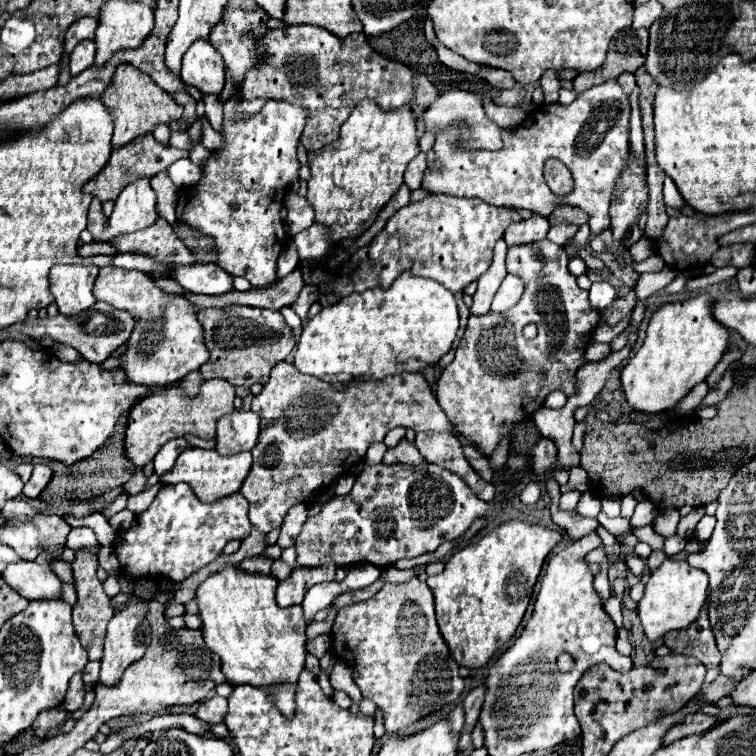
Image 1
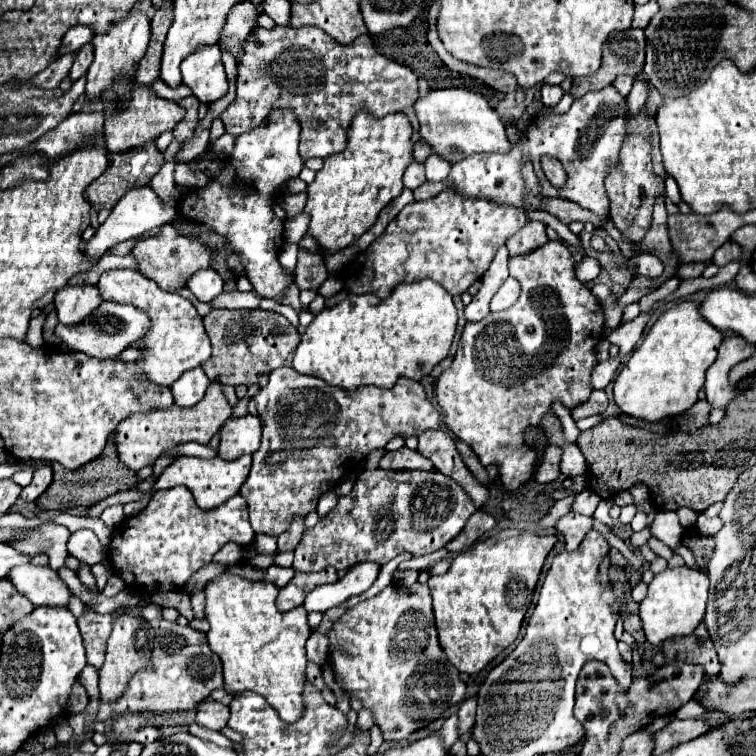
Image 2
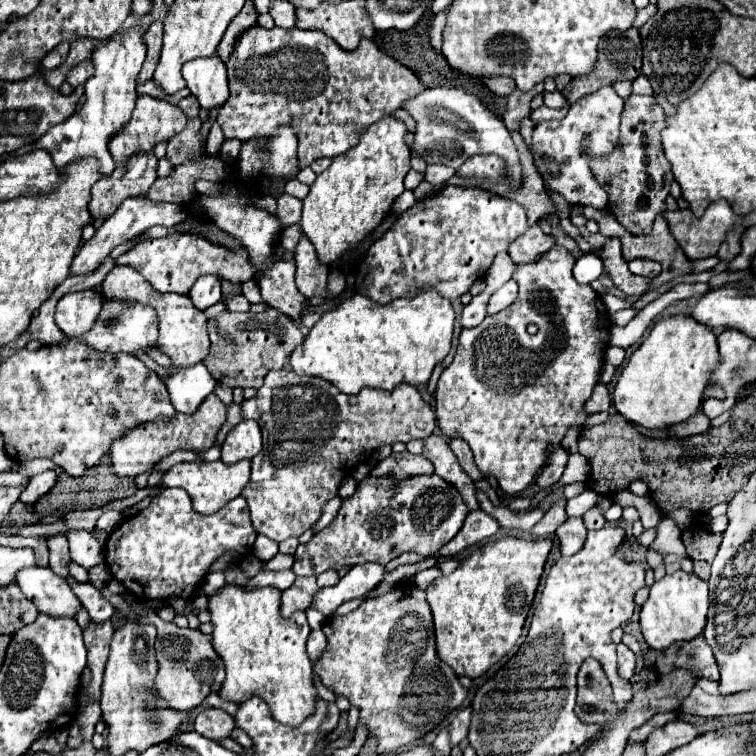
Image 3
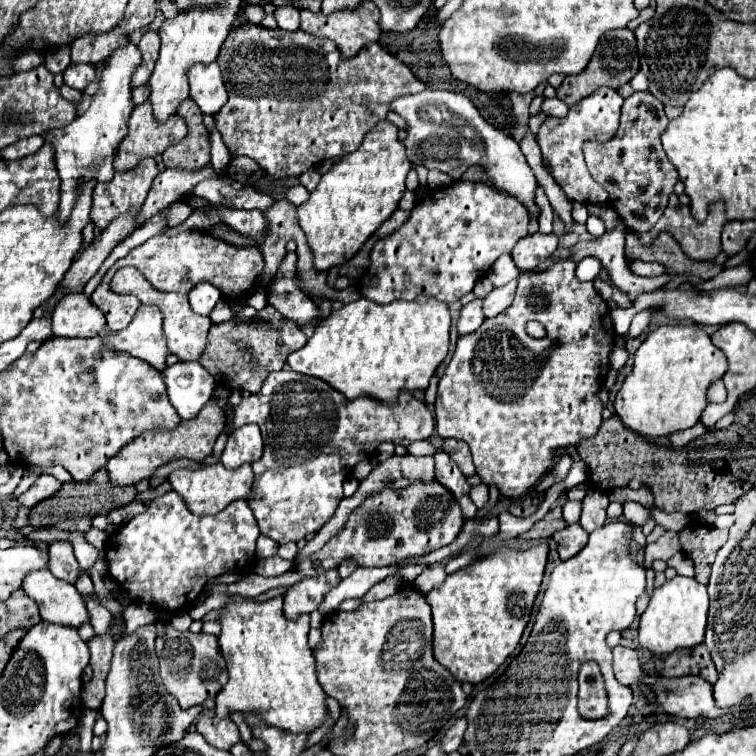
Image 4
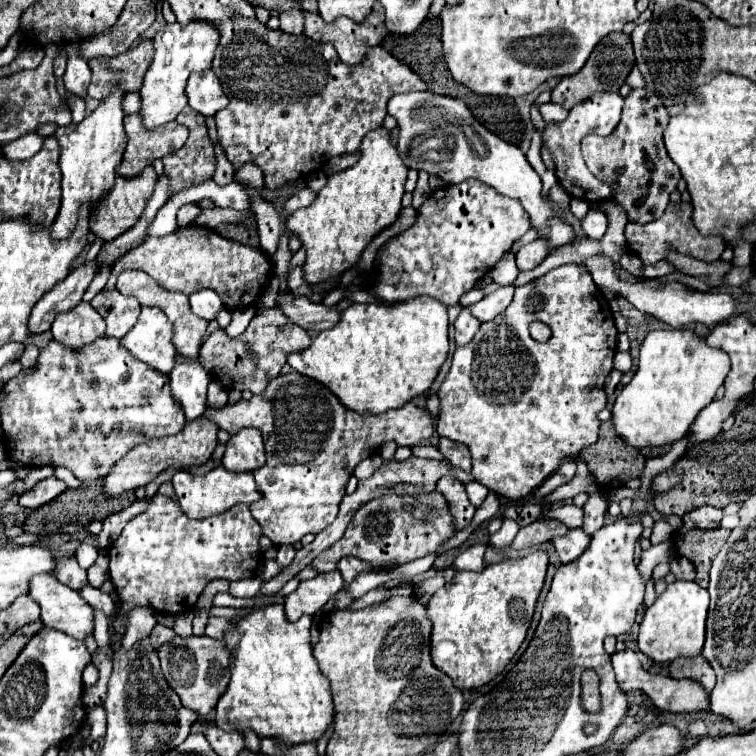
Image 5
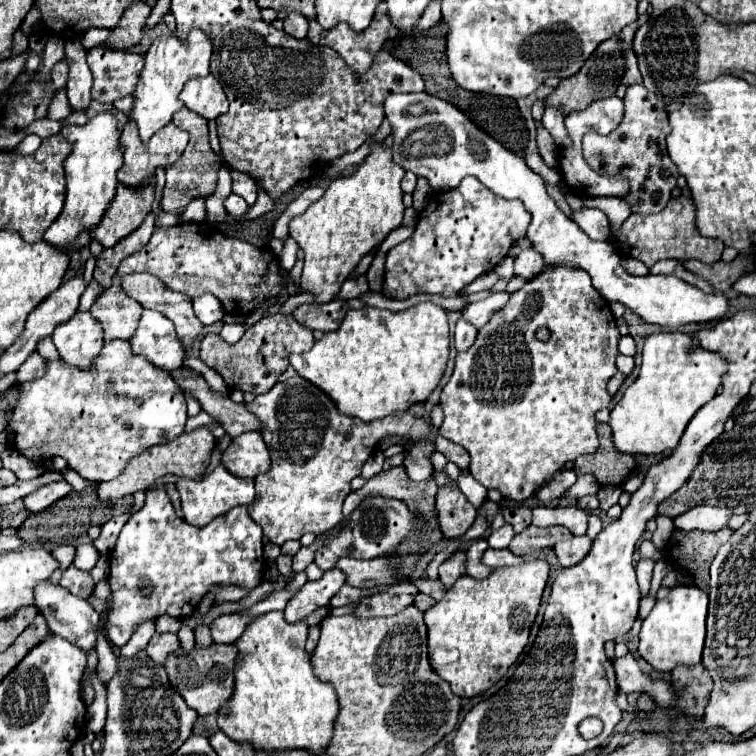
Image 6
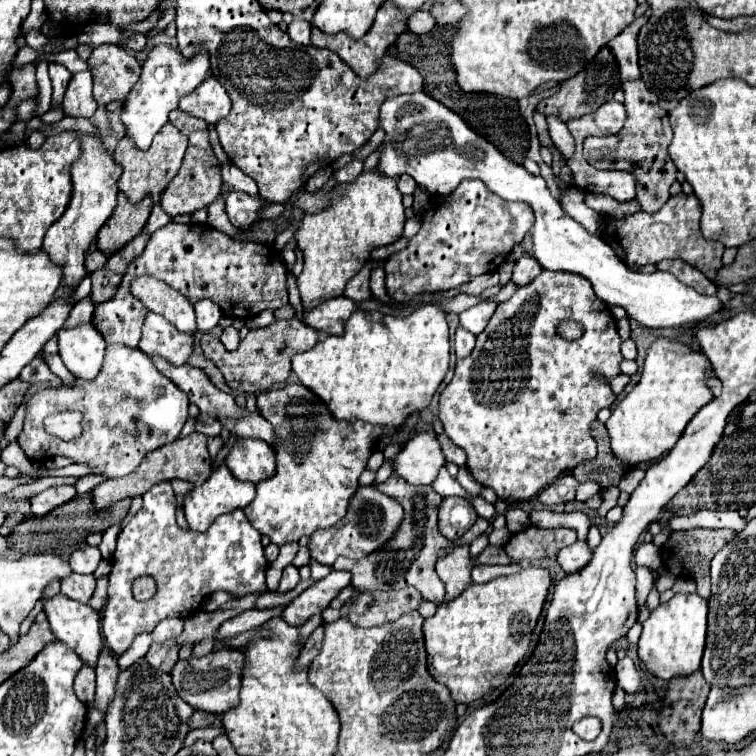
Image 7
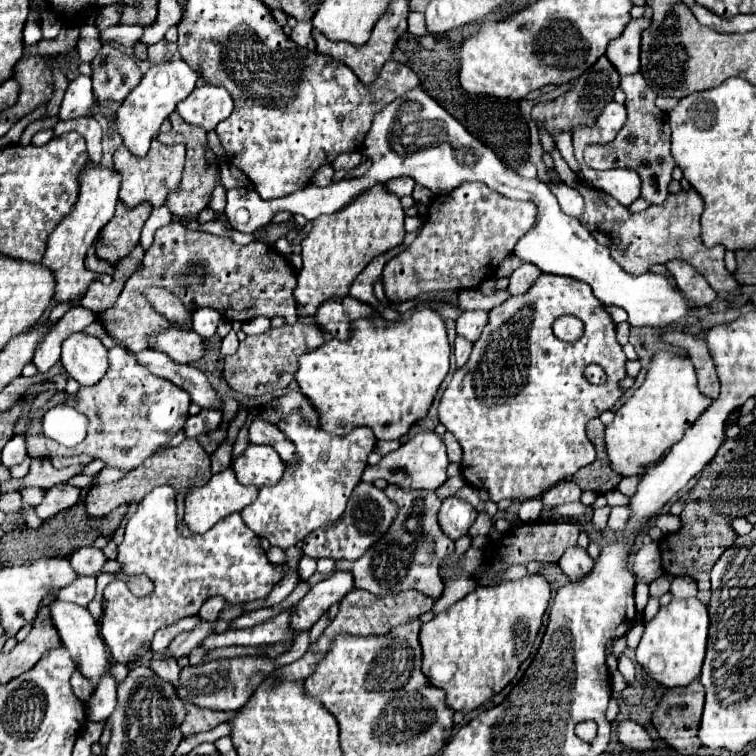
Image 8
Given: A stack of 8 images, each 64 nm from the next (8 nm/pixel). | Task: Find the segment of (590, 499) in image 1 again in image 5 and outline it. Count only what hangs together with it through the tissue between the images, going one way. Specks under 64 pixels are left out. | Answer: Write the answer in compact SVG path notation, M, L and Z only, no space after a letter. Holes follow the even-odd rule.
M562 504L556 506L552 510L548 510L546 514L542 514L540 518L556 518L560 522L564 522L568 528L580 528L582 526L582 508L574 506L574 504Z

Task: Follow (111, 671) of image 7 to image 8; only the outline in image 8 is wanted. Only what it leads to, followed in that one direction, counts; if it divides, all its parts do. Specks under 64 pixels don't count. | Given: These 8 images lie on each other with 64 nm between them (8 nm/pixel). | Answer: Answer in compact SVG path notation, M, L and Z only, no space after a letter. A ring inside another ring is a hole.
M108 668L106 674L100 676L100 682L92 698L86 702L86 714L88 720L92 722L104 722L114 712L114 708L116 708L116 680Z

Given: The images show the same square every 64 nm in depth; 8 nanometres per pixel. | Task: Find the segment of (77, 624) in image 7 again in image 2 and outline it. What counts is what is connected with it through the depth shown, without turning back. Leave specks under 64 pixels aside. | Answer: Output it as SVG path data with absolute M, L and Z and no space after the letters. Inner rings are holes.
M14 566L8 580L34 606L68 606L70 590L50 566Z

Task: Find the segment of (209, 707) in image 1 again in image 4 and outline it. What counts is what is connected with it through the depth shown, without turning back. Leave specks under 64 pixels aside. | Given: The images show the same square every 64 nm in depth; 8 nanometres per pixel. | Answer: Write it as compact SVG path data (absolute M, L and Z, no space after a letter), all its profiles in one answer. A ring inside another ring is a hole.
M200 714L198 722L196 722L196 730L208 740L208 744L212 744L220 750L230 750L232 744L240 742L240 732L238 732L236 724L230 720L230 716L218 718L218 716Z

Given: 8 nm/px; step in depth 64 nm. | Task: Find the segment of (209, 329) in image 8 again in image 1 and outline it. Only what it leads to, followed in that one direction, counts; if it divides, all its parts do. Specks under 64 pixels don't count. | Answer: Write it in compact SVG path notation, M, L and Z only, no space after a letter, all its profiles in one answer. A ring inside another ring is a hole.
M168 264L166 274L174 278L184 290L194 294L226 294L234 290L234 276L218 264Z

